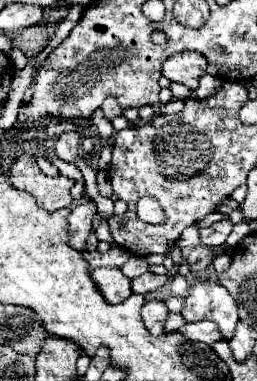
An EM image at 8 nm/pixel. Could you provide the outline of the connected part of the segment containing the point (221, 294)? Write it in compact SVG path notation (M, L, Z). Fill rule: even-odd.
M200 281L190 289L180 315L188 323L204 319L216 323L222 337L230 341L238 323L238 305L218 281Z

